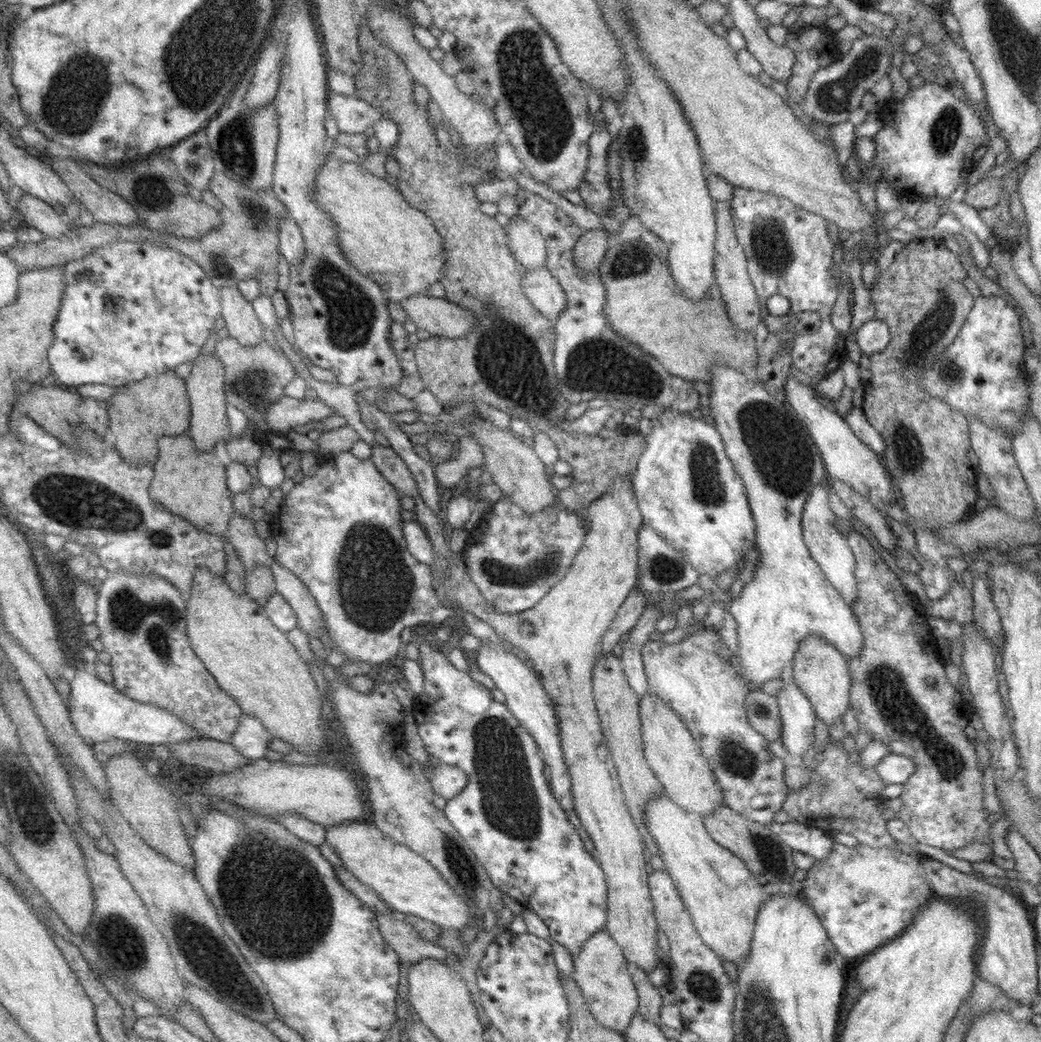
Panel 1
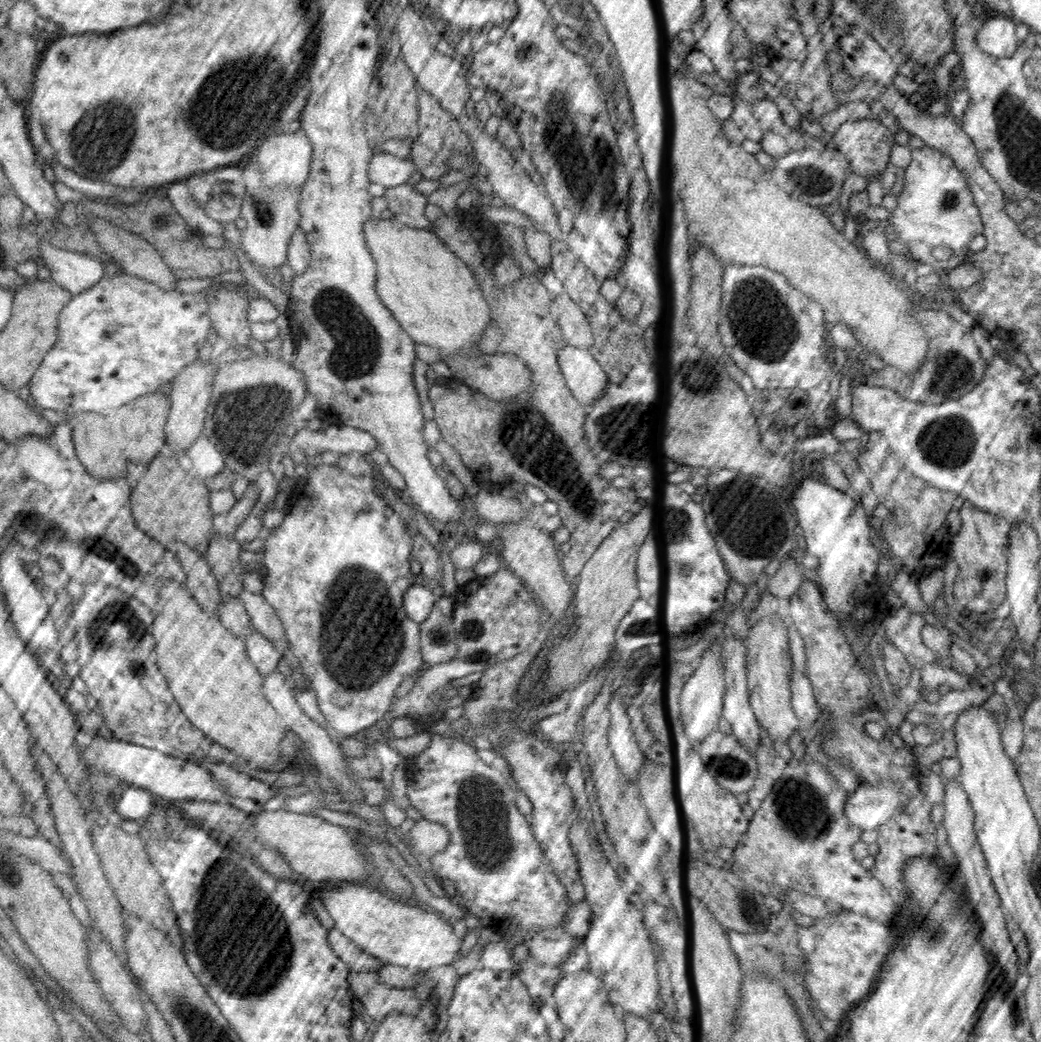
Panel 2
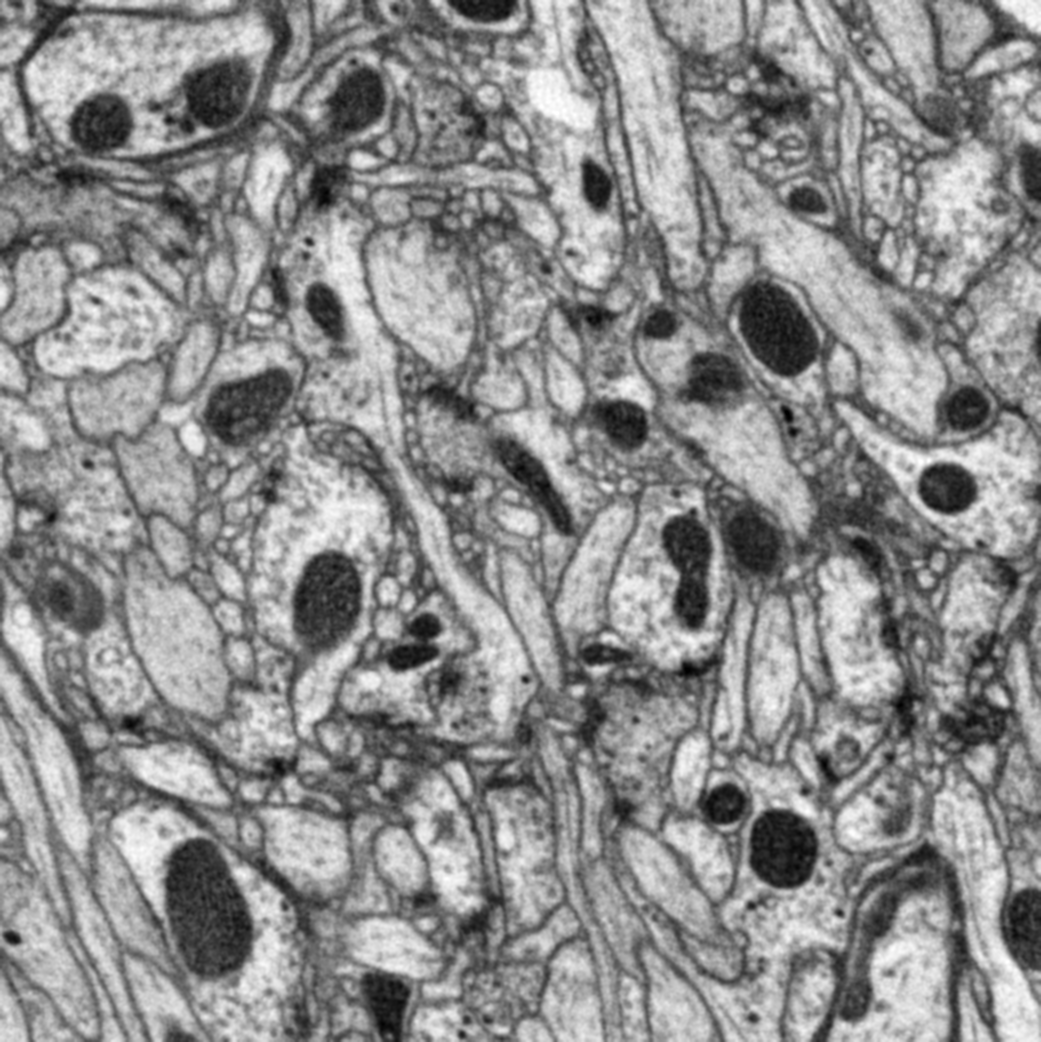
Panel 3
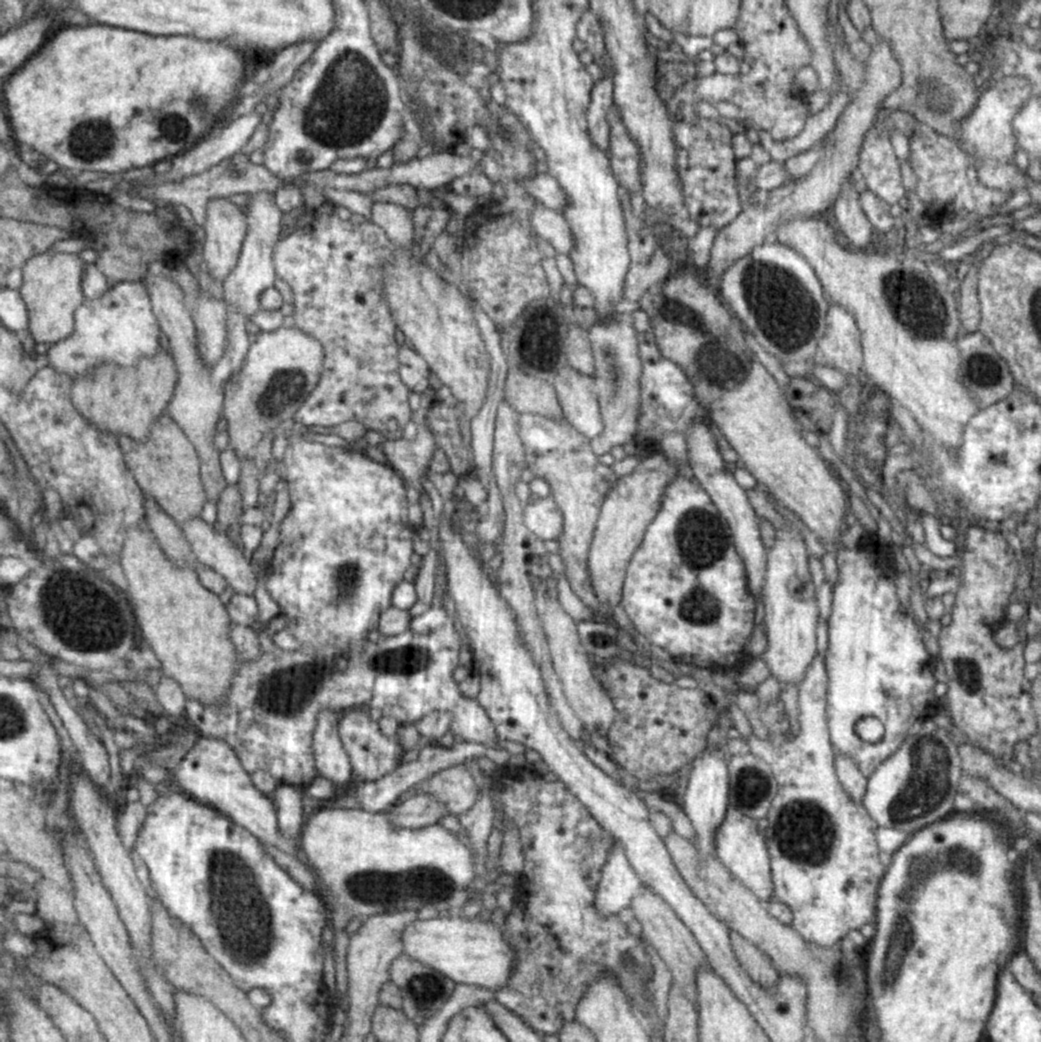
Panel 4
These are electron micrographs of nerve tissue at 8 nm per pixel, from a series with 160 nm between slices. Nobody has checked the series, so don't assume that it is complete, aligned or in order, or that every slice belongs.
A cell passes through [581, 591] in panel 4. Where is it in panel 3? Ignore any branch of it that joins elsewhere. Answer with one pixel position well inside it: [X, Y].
[530, 448]

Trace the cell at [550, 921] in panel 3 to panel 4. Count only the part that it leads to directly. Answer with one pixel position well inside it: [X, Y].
[618, 884]

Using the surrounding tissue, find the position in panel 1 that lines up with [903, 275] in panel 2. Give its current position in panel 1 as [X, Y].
[905, 202]

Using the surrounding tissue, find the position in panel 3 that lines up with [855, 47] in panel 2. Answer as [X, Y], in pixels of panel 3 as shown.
[872, 63]

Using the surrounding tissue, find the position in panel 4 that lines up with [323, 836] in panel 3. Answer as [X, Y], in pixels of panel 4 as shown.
[350, 837]

